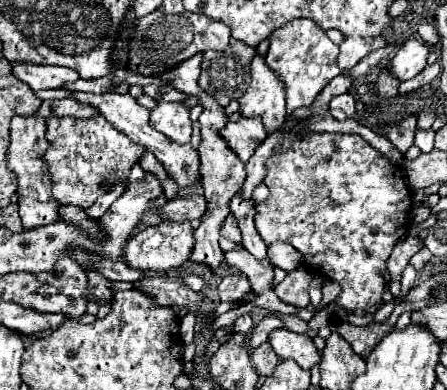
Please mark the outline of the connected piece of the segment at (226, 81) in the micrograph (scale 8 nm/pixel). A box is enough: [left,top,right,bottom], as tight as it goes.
[199,39,255,105]

